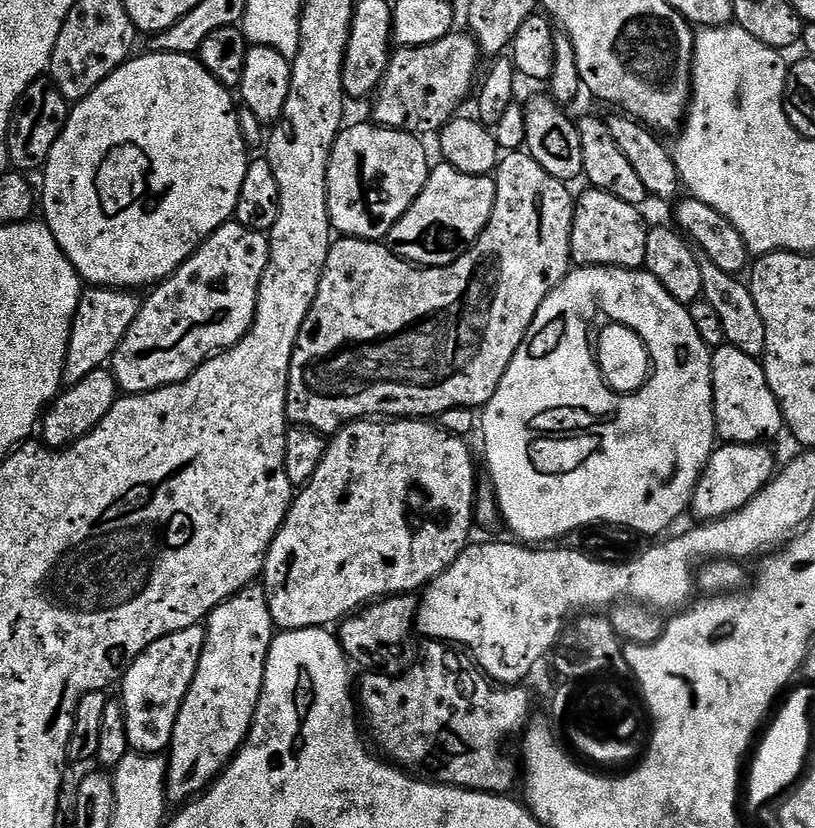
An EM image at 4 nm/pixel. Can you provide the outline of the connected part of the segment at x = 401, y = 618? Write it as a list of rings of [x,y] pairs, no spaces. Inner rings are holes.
[[[401,594],[381,598],[345,616],[338,624],[338,639],[349,661],[356,666],[361,664],[364,670],[399,673],[405,667],[404,659],[408,656],[408,639],[414,636],[417,607],[415,595]]]

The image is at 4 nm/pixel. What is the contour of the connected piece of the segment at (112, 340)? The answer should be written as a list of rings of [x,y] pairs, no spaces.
[[[88,286],[83,289],[78,310],[72,319],[68,353],[64,363],[64,384],[71,386],[82,382],[86,374],[96,368],[105,367],[111,361],[116,348],[122,342],[126,330],[138,318],[140,313],[141,297],[135,291],[118,288],[98,288]]]

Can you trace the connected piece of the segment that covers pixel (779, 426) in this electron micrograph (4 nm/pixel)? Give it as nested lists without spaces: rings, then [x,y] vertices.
[[[721,346],[712,352],[712,405],[714,406],[714,418],[716,419],[716,435],[721,441],[730,444],[759,444],[761,442],[772,442],[776,435],[781,431],[785,431],[786,425],[784,416],[780,412],[780,403],[774,398],[774,394],[770,390],[770,386],[766,382],[766,374],[764,373],[764,365],[757,357],[742,354],[742,350],[731,346]]]

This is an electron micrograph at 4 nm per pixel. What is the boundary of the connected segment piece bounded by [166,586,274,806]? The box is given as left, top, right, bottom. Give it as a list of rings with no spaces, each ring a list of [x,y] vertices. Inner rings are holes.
[[[246,587],[238,594],[231,596],[226,603],[220,604],[216,607],[215,610],[206,617],[206,631],[208,637],[204,643],[204,649],[202,650],[200,668],[194,674],[194,682],[190,686],[190,690],[186,694],[186,698],[180,707],[180,713],[178,714],[176,725],[174,726],[174,734],[172,735],[170,751],[166,756],[168,761],[168,783],[166,785],[166,796],[171,803],[173,800],[173,802],[176,803],[176,806],[183,805],[185,802],[201,795],[201,793],[203,793],[205,789],[211,785],[212,781],[228,767],[228,763],[232,761],[232,757],[235,756],[241,748],[243,748],[244,740],[248,736],[248,731],[252,729],[254,714],[256,713],[256,707],[260,701],[260,695],[262,694],[262,682],[264,681],[264,671],[266,670],[266,658],[268,657],[268,651],[272,645],[272,638],[274,635],[272,615],[268,609],[268,599],[264,597],[263,587]]]

